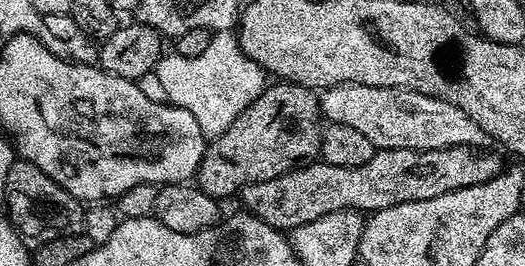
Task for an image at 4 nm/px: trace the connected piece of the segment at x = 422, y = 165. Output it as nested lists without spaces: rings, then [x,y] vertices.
[[[377,149],[374,150],[371,161],[358,167],[336,167],[324,161],[313,161],[300,169],[288,171],[277,179],[247,184],[240,190],[239,199],[245,206],[242,208],[260,219],[265,226],[289,233],[294,227],[302,227],[304,223],[327,217],[327,213],[372,213],[391,205],[403,205],[407,201],[427,201],[455,189],[491,181],[507,167],[507,163],[501,160],[502,152],[493,150],[497,149]]]

